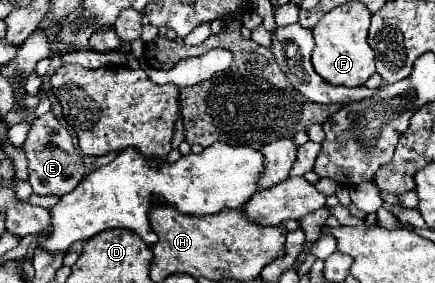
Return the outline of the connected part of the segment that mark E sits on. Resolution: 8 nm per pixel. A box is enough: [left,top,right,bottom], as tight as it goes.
[23,112,85,196]

